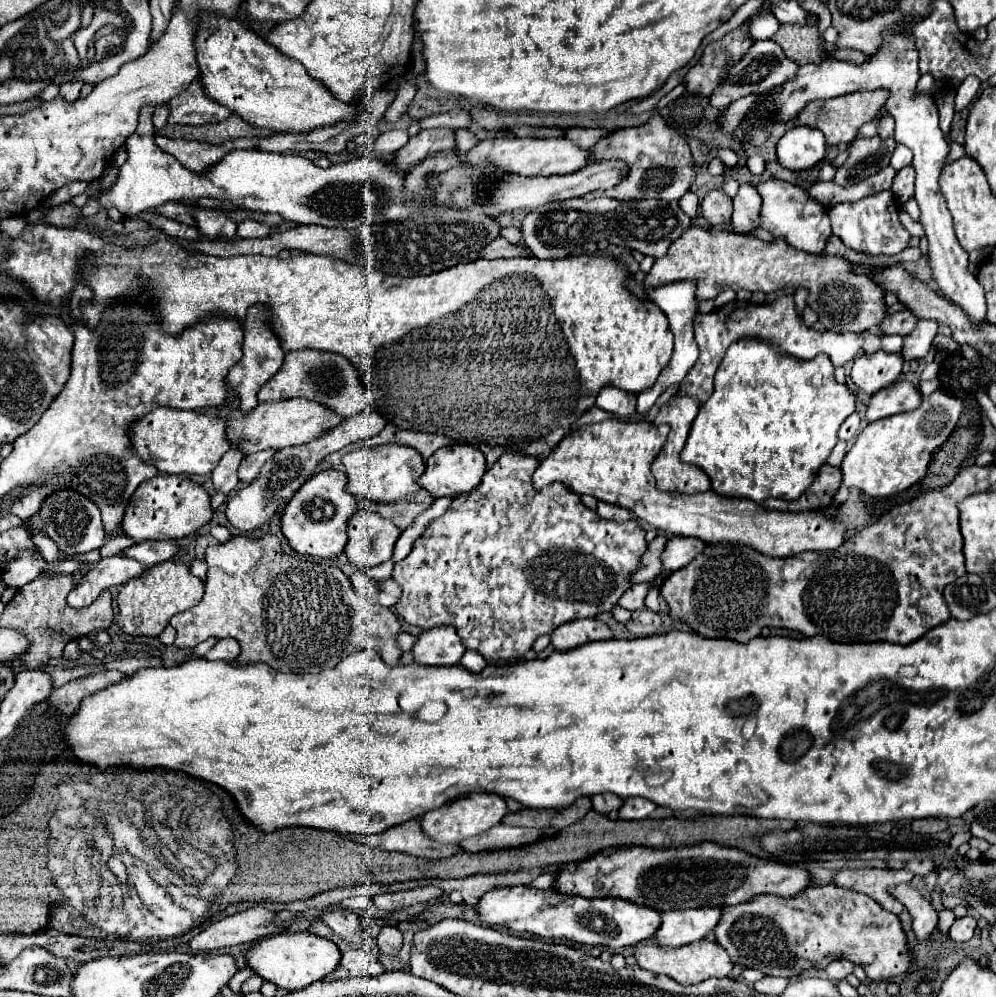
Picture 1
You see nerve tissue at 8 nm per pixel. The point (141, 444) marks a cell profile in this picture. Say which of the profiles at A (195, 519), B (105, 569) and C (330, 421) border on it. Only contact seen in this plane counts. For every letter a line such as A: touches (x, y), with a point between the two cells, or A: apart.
A: touches (174, 474)
B: apart
C: touches (227, 431)

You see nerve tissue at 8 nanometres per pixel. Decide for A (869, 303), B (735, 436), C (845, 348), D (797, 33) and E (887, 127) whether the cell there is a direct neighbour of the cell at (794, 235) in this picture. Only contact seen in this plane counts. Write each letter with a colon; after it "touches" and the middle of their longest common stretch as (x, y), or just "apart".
A: touches (795, 248)
B: apart
C: apart
D: apart
E: apart

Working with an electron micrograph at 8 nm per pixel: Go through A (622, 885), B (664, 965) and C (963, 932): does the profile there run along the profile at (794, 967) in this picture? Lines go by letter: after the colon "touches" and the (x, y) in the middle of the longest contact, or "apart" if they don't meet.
A: touches (770, 894)
B: touches (726, 952)
C: apart

